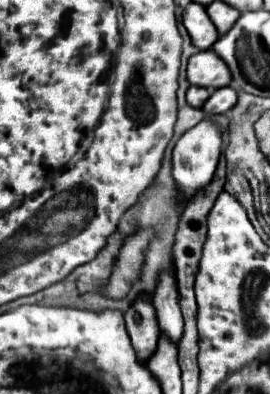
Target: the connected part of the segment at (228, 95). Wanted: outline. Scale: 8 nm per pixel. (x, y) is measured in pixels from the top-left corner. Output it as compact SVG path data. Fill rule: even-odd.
M220 87L216 89L210 99L204 103L204 113L206 115L218 115L218 113L226 113L228 109L232 109L238 101L238 95L232 87Z

